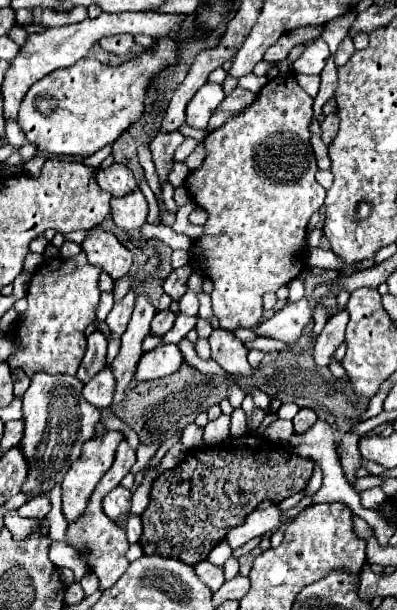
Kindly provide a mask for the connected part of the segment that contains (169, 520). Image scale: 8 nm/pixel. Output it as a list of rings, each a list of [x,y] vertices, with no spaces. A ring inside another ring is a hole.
[[[246,432],[238,438],[228,438],[222,444],[192,448],[186,452],[182,462],[174,468],[162,472],[154,484],[150,494],[150,504],[142,512],[144,532],[140,538],[140,546],[146,556],[166,556],[176,558],[186,564],[196,564],[208,558],[208,552],[224,540],[228,530],[240,526],[246,516],[256,510],[262,500],[272,500],[274,504],[286,500],[288,496],[304,490],[308,486],[314,462],[312,458],[302,458],[296,452],[288,450],[282,444],[270,442],[258,432]]]

